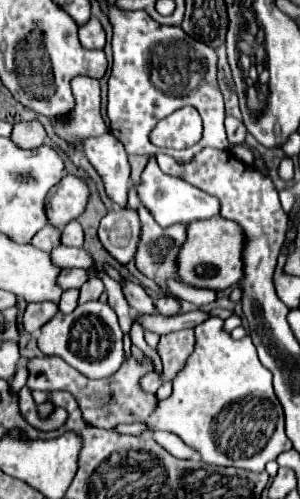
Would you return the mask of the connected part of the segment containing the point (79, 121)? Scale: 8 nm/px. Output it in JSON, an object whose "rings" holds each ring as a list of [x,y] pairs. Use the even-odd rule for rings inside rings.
{"rings":[[[76,76],[72,80],[72,92],[76,98],[76,108],[68,120],[54,122],[56,134],[74,144],[88,136],[102,136],[106,132],[106,124],[100,114],[102,98],[98,80],[88,76]]]}

